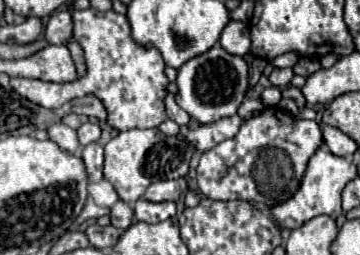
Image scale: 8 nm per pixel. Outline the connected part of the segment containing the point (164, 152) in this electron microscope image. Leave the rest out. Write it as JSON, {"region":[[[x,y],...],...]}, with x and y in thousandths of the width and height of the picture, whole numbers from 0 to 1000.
{"region":[[[436,502],[331,518],[292,565],[292,706],[314,722],[336,784],[369,800],[403,761],[414,722],[514,690],[525,675],[531,620],[536,620],[536,573],[503,525],[464,533]]]}

